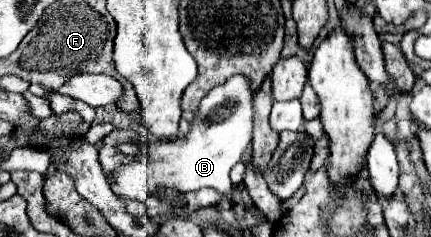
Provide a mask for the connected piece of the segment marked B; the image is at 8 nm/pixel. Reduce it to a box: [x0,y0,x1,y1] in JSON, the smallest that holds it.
[110,76,252,204]

